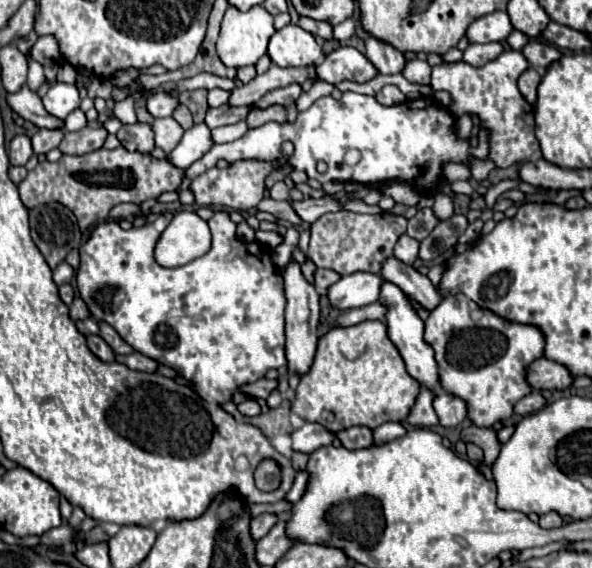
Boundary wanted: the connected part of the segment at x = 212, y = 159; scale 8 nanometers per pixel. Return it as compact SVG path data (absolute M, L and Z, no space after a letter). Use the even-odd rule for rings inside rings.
M346 91L340 101L332 95L320 97L306 111L300 111L296 121L290 123L264 123L262 127L248 129L238 141L214 145L202 159L198 159L190 169L186 169L188 177L198 177L206 169L212 169L220 159L230 163L242 159L258 159L258 161L280 161L282 159L282 143L292 141L294 153L286 159L286 165L292 169L302 169L310 179L318 179L320 183L340 181L340 183L362 183L362 185L380 185L380 183L404 183L410 185L418 193L434 195L438 185L442 183L442 167L446 163L462 163L470 165L470 159L488 159L486 127L480 125L478 131L478 147L472 149L470 139L462 139L456 131L456 117L448 107L442 107L434 97L420 97L414 101L398 103L394 107L386 107L374 99L374 95L360 95ZM348 149L358 149L362 159L356 165L346 165L344 155ZM318 161L326 163L326 169L318 169Z

